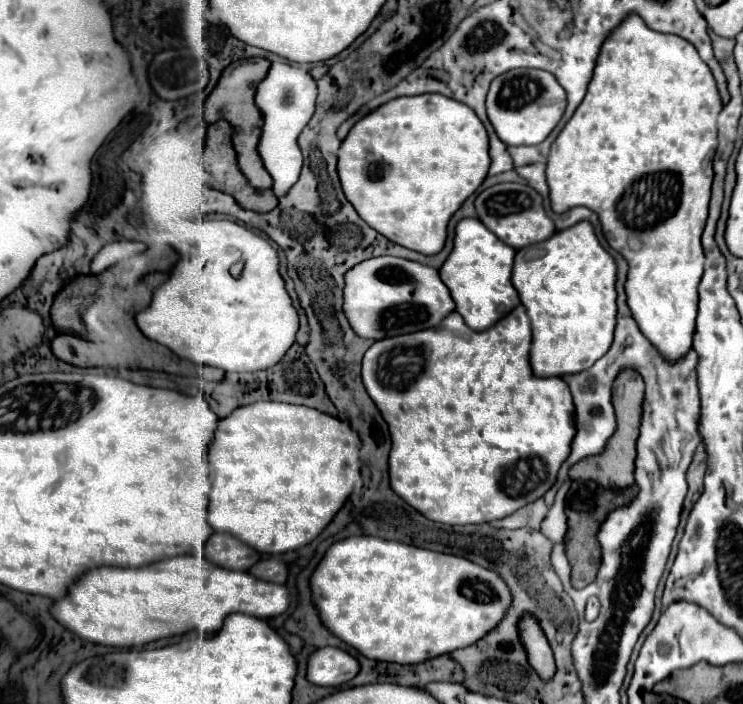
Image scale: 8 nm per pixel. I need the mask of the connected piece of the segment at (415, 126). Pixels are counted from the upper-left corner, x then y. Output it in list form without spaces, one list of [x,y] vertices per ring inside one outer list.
[[[419,94],[419,96],[405,96],[405,98],[393,98],[391,102],[385,102],[383,106],[375,108],[373,112],[369,112],[367,116],[363,116],[347,134],[347,138],[341,142],[339,148],[339,162],[337,162],[337,174],[341,180],[341,190],[345,194],[345,198],[353,204],[353,208],[357,210],[357,214],[379,234],[383,234],[387,240],[405,246],[409,250],[421,252],[421,254],[437,254],[447,238],[447,222],[453,216],[453,212],[463,204],[463,200],[473,194],[479,184],[483,182],[483,178],[487,176],[489,170],[489,138],[487,132],[481,124],[481,120],[475,116],[475,112],[461,104],[455,102],[453,98],[441,96],[441,94]]]

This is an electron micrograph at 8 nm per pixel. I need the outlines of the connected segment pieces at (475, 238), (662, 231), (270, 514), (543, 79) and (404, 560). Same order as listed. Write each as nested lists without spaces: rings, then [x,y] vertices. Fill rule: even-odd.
[[[463,218],[457,222],[451,256],[443,262],[439,274],[451,292],[457,306],[455,310],[463,316],[469,328],[485,330],[519,304],[517,290],[511,284],[513,258],[515,250],[501,242],[495,234],[489,234],[477,218]]]
[[[629,14],[601,44],[587,94],[551,144],[547,156],[545,174],[551,210],[559,214],[573,206],[587,206],[599,214],[609,246],[629,264],[625,282],[627,306],[639,330],[669,364],[681,362],[689,348],[693,350],[697,286],[705,268],[701,232],[711,196],[711,156],[717,148],[717,116],[721,108],[715,80],[697,56],[697,50],[679,36],[653,32],[641,16]]]
[[[255,402],[255,404],[247,404],[241,408],[235,408],[229,416],[221,418],[217,422],[213,440],[209,444],[207,450],[207,462],[211,468],[211,476],[209,476],[209,526],[215,532],[229,533],[239,540],[243,540],[245,544],[249,544],[251,548],[265,552],[265,554],[281,554],[281,552],[289,552],[295,550],[297,546],[309,544],[329,522],[331,518],[337,514],[337,510],[343,506],[343,502],[347,500],[357,476],[359,476],[359,440],[357,434],[349,428],[349,424],[317,412],[315,408],[305,408],[305,406],[295,406],[295,404],[281,404],[281,402]]]
[[[517,68],[497,76],[491,82],[485,110],[499,140],[507,146],[539,144],[549,136],[565,112],[565,90],[557,84],[555,76],[545,70]]]
[[[351,536],[331,544],[313,570],[309,588],[319,620],[333,636],[353,646],[365,658],[397,664],[417,664],[473,644],[489,628],[497,626],[511,602],[505,582],[487,568],[459,556],[437,554],[373,536]]]

